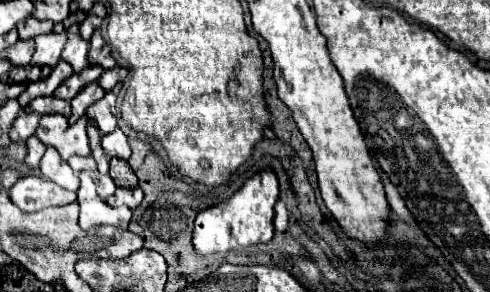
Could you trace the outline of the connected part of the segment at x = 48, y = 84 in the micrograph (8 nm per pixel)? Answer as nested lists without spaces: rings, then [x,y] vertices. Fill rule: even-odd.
[[[60,61],[60,65],[56,65],[56,69],[52,69],[52,73],[46,79],[34,81],[32,85],[26,87],[26,91],[18,97],[20,107],[26,107],[32,99],[50,97],[70,75],[72,75],[72,67],[66,61]]]

